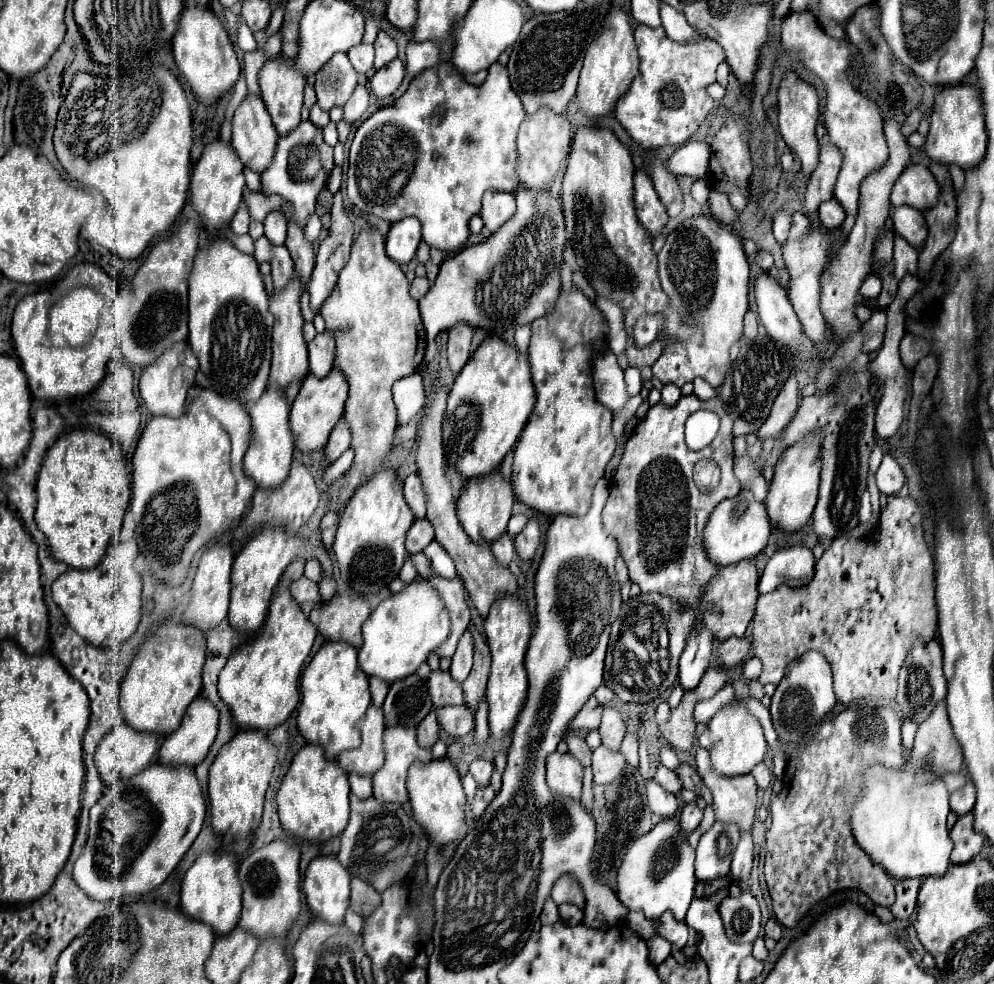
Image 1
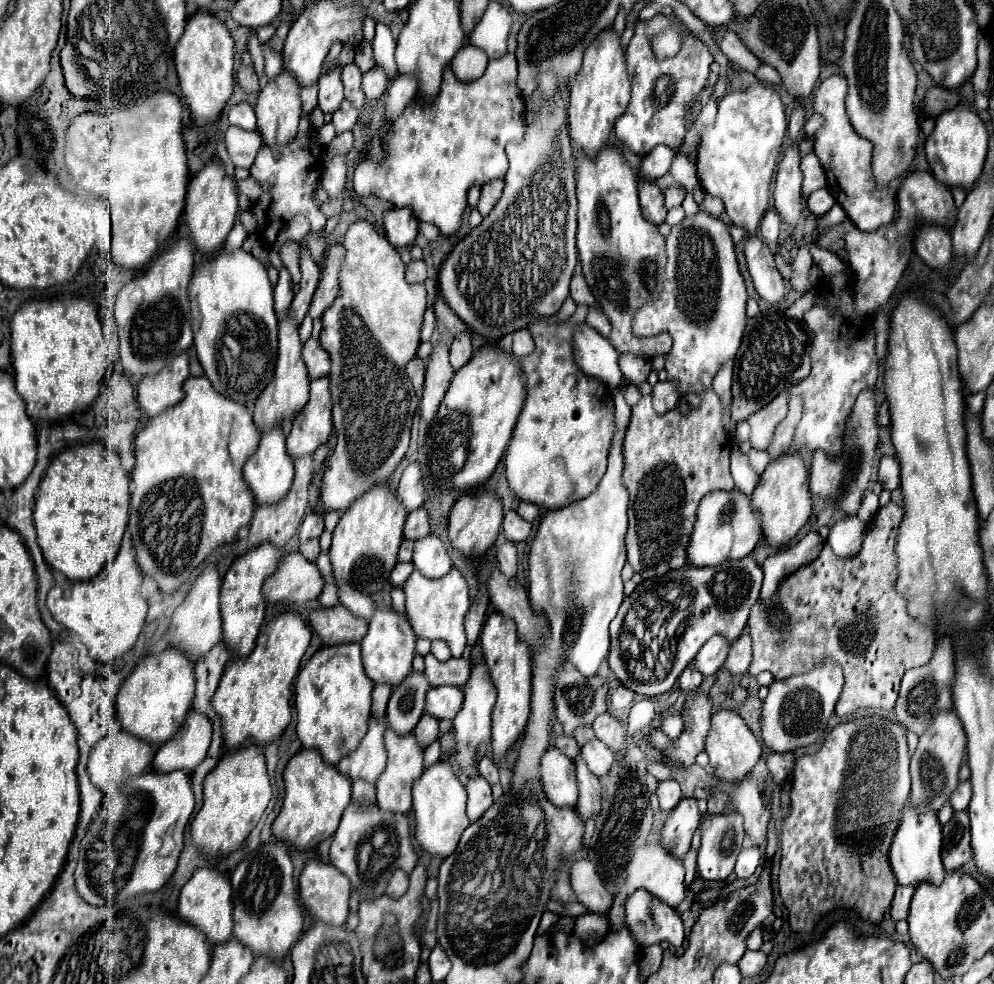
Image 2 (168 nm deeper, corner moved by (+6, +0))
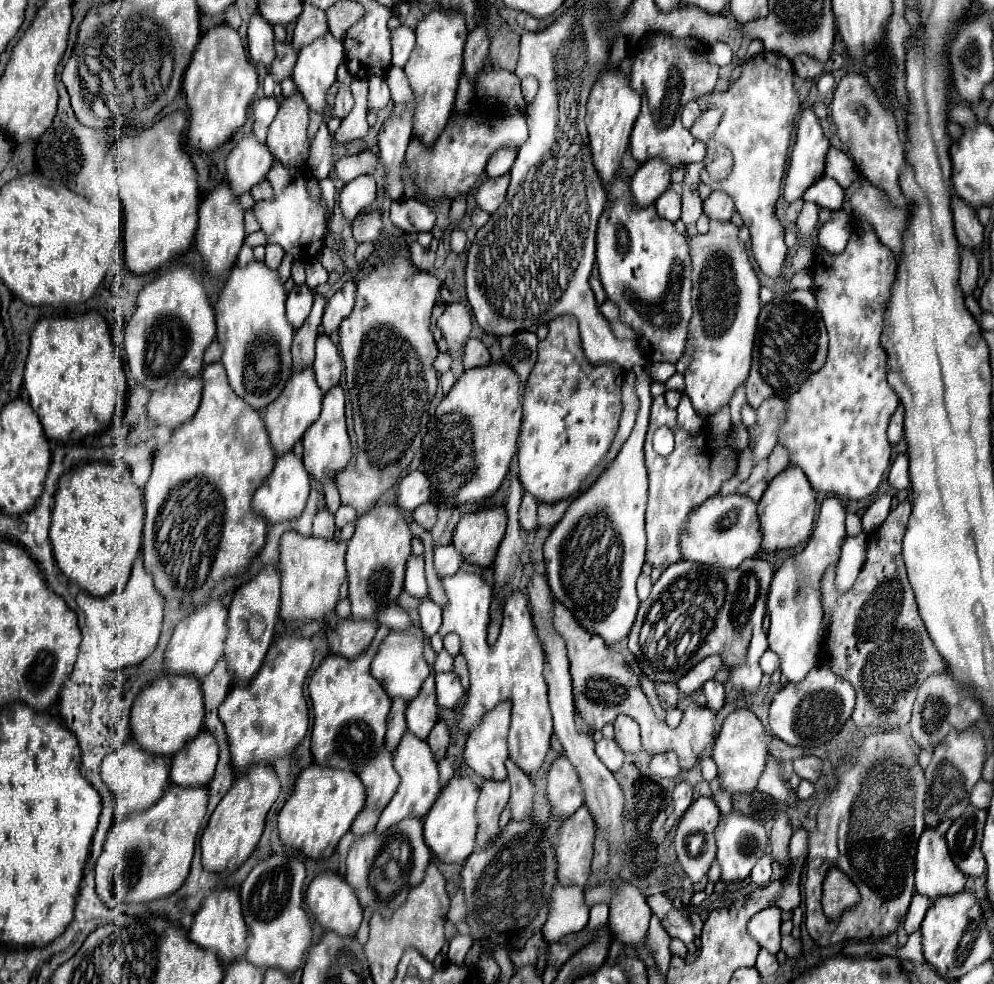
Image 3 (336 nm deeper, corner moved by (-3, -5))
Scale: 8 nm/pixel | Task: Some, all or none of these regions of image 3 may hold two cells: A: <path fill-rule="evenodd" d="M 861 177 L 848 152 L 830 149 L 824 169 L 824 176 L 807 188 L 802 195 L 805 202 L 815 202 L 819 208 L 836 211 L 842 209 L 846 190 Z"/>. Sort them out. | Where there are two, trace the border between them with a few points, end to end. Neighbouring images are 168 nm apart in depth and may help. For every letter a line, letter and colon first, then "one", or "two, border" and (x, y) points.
A: two, border (824, 176), (832, 176), (845, 190)

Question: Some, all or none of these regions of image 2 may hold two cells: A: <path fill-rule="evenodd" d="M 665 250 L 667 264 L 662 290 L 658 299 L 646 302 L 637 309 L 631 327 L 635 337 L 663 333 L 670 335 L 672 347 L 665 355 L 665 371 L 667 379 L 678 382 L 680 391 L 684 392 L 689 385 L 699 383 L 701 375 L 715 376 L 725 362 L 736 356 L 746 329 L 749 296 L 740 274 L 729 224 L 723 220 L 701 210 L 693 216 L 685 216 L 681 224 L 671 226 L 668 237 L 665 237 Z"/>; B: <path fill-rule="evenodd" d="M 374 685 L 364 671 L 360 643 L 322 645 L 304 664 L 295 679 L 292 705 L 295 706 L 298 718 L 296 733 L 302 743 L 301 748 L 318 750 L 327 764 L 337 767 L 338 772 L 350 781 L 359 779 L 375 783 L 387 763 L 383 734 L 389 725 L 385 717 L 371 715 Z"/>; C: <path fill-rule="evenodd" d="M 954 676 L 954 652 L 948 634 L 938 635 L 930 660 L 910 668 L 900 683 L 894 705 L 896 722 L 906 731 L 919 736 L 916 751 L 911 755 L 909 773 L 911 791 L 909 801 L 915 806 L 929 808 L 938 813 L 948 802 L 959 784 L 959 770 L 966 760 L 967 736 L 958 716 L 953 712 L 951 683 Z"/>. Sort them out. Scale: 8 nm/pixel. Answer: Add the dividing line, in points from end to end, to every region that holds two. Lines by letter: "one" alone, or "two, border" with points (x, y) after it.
A: one
B: two, border (370, 714), (367, 729), (359, 743), (337, 762), (337, 766)
C: two, border (952, 710), (938, 711), (928, 722), (919, 737)

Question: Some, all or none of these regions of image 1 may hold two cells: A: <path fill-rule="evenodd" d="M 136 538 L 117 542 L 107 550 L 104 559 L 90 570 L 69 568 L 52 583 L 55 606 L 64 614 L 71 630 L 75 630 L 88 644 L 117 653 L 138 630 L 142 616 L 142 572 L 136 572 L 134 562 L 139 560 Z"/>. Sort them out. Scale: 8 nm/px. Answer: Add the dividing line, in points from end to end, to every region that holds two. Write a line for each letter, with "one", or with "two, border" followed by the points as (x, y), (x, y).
A: one

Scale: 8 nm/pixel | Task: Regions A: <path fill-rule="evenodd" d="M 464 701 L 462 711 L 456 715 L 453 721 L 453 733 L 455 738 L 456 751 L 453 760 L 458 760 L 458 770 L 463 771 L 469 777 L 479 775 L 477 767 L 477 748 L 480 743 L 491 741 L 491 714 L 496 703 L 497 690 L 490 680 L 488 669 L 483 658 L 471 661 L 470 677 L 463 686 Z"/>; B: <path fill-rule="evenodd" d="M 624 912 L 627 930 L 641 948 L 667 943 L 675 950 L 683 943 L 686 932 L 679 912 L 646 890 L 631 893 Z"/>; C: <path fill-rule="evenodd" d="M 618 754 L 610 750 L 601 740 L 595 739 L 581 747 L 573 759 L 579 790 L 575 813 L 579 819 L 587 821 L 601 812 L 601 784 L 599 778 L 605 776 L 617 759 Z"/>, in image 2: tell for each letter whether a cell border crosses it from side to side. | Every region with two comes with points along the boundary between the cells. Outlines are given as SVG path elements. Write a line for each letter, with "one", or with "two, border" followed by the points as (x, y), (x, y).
A: one
B: one
C: two, border (579, 752), (587, 767), (598, 778)

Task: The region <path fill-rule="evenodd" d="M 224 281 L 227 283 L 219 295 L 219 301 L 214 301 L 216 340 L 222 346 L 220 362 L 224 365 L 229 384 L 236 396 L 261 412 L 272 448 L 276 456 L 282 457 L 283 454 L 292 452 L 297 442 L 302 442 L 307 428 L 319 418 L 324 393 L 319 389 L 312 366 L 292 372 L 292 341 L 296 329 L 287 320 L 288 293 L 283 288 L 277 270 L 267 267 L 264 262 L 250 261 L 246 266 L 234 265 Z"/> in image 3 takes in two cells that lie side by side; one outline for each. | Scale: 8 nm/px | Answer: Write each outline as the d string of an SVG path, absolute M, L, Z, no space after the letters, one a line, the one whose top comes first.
M250 261L246 266L234 265L234 269L224 281L227 283L219 295L219 301L214 301L216 340L222 346L220 362L224 365L229 384L236 396L251 405L251 408L261 412L279 397L292 374L292 341L296 329L291 326L286 316L288 293L283 288L277 270L259 261Z
M310 366L292 372L279 397L273 400L270 405L267 405L267 408L261 410L263 422L276 456L282 457L283 454L292 452L294 445L299 441L302 442L302 437L307 428L319 418L323 397L324 393L319 389L314 369Z

